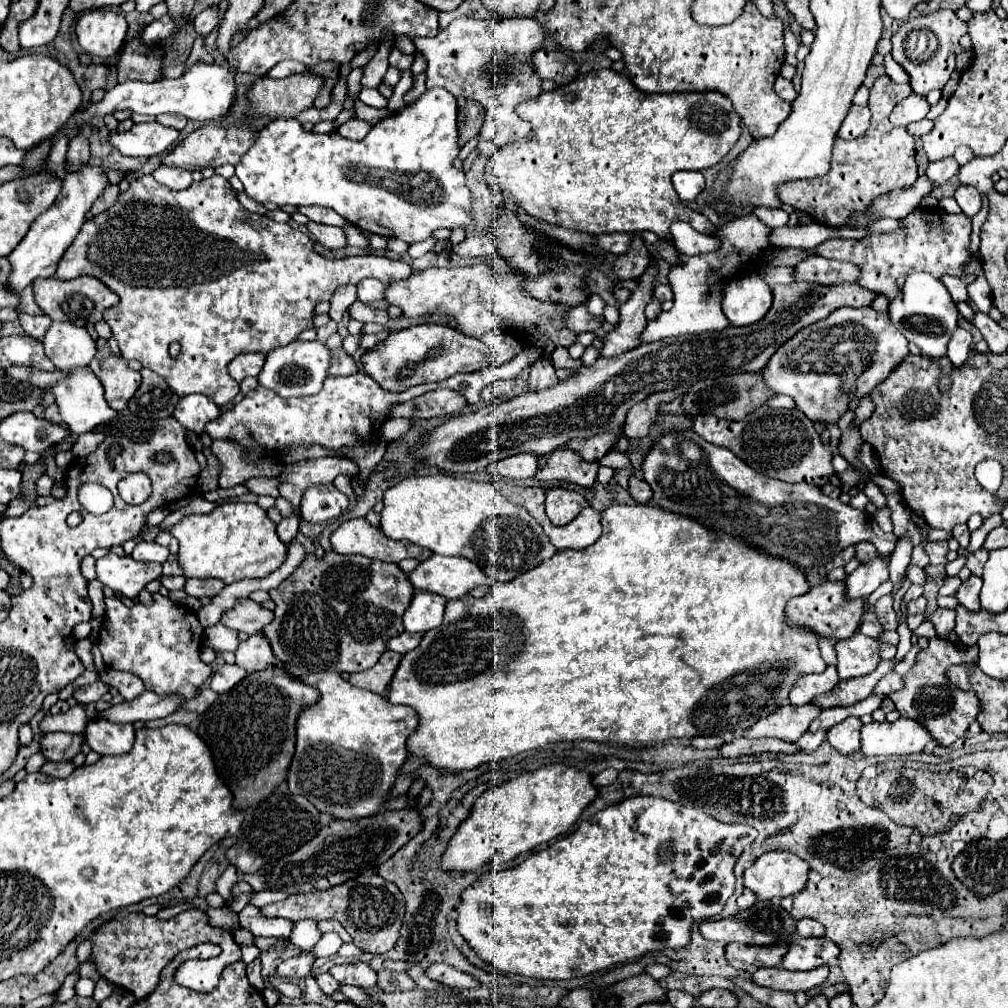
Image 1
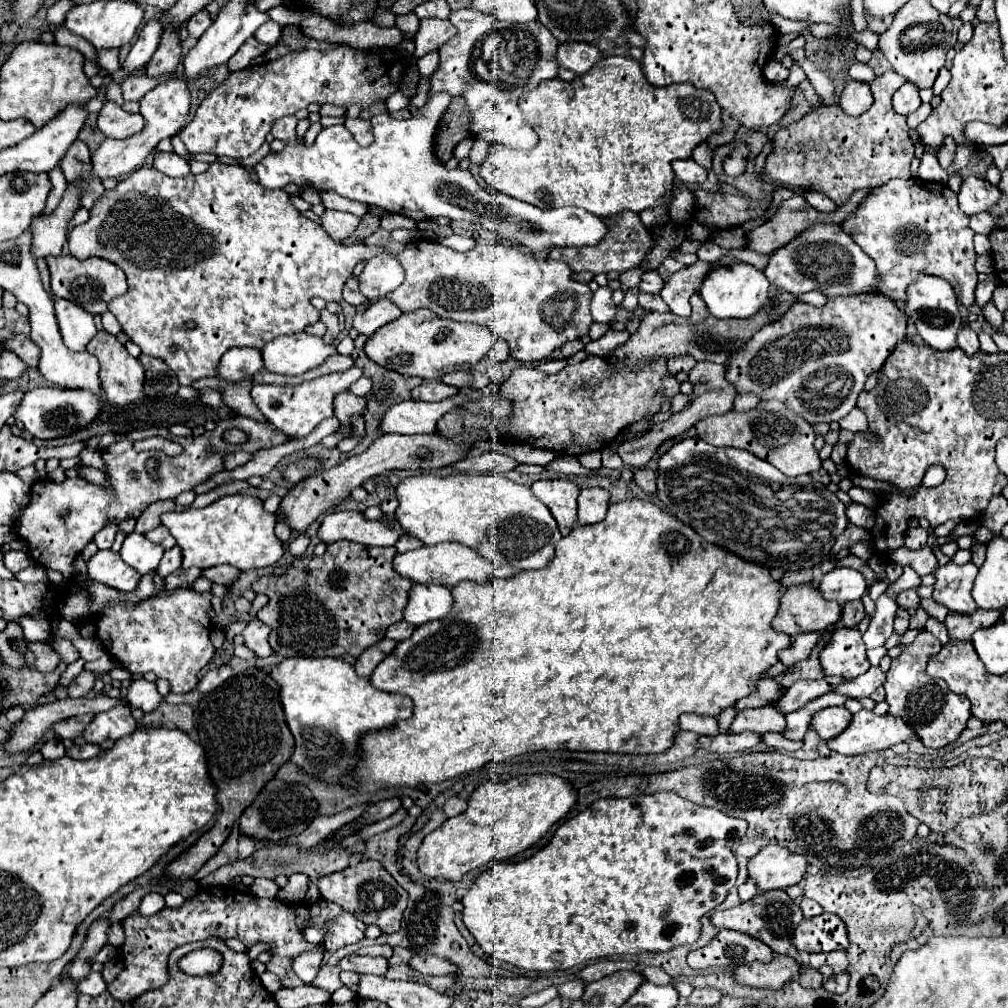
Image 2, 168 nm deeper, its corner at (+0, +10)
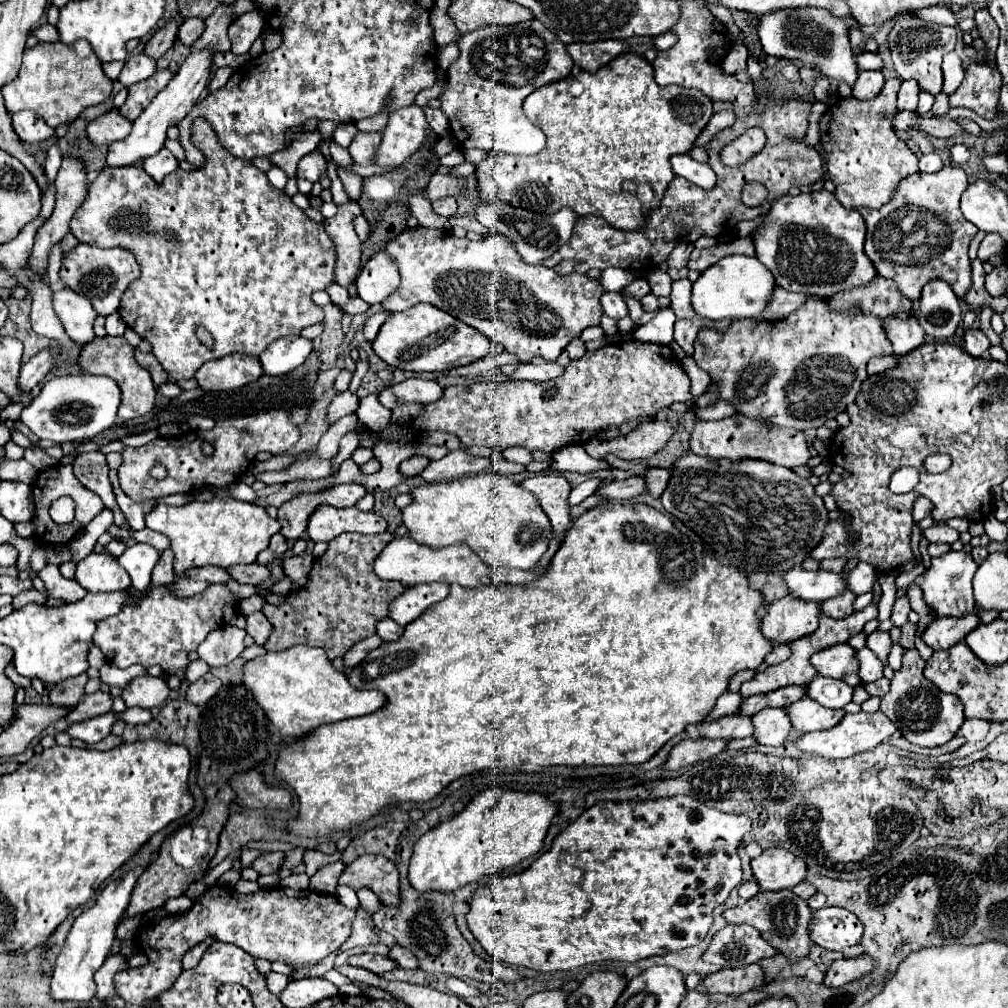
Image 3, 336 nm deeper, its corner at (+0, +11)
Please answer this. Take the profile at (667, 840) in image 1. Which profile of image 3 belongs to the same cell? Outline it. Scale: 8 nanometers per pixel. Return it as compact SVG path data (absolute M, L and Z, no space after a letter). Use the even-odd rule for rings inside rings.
M675 795L667 799L653 799L653 801L627 801L627 803L601 801L585 809L573 823L569 823L569 827L553 839L551 849L545 851L529 869L517 875L497 877L489 885L479 887L469 903L469 913L467 913L469 931L483 945L483 949L497 961L509 965L523 965L541 973L571 971L575 967L595 961L635 963L653 955L667 955L671 951L699 945L713 925L713 909L721 905L727 899L729 891L741 883L741 859L737 855L737 847L749 831L751 831L751 819L747 815L735 815L735 813L723 813L719 809L711 809L689 795Z

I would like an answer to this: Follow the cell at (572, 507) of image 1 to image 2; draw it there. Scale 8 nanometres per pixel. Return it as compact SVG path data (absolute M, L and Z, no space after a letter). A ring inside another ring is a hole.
M567 478L537 480L531 486L533 494L551 510L563 536L567 536L577 522L579 486Z

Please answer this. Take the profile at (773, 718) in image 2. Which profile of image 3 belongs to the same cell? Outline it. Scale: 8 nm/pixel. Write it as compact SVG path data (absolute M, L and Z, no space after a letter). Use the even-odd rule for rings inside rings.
M727 715L699 725L699 735L703 739L743 739L749 737L751 733L753 733L751 719L737 715Z

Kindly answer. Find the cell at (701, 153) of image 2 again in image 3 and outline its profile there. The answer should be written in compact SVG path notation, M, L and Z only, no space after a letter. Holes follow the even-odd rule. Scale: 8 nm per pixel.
M727 109L727 111L719 111L719 113L715 113L715 115L711 117L711 121L707 123L707 127L701 131L701 135L697 137L695 145L705 147L705 145L709 143L709 139L713 139L715 133L719 133L719 131L725 129L725 127L731 127L733 123L735 123L735 111L733 111L733 109Z

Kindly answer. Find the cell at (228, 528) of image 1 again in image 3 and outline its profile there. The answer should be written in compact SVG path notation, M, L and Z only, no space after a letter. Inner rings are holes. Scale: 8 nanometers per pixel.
M213 497L211 501L189 501L181 507L157 503L157 507L153 507L151 513L145 515L145 523L149 529L155 529L169 537L171 551L175 553L173 573L177 577L191 567L219 565L227 569L239 563L255 563L257 555L281 529L279 521L271 519L263 507L219 497Z

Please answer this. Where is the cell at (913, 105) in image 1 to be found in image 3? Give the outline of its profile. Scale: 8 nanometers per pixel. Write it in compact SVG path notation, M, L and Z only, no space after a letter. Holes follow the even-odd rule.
M903 81L897 97L899 111L917 111L917 97L919 97L919 85L915 81Z

